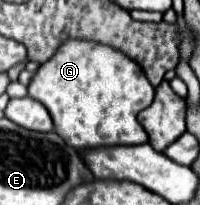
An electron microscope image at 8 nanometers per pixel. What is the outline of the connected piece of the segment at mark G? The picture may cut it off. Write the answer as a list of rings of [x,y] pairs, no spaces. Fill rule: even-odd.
[[[71,38],[39,66],[27,88],[29,96],[43,102],[51,118],[55,118],[55,132],[65,144],[71,144],[71,148],[85,150],[147,142],[147,132],[137,122],[137,112],[151,106],[155,88],[137,62],[121,50],[93,40]]]

